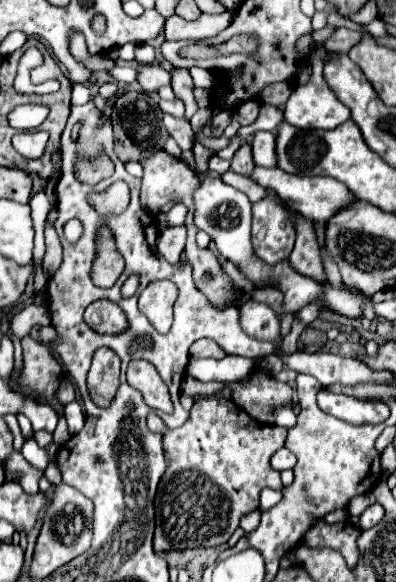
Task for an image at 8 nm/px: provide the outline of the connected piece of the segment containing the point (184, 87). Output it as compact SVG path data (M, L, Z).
M172 68L172 88L174 88L174 94L178 94L184 100L184 104L186 104L184 116L190 120L194 116L194 112L198 110L198 104L192 96L194 84L192 84L192 78L186 68Z

